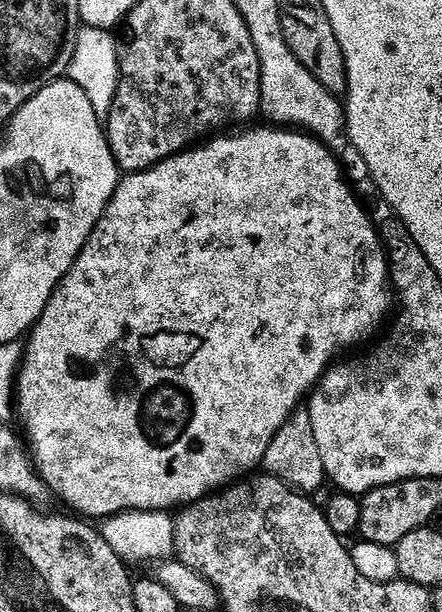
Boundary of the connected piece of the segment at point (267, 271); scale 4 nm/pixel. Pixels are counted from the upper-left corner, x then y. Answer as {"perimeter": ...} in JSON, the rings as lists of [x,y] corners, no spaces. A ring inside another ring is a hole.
{"perimeter":[[[269,127],[273,129],[249,129],[246,133],[237,133],[234,137],[217,135],[206,140],[200,147],[190,148],[184,153],[177,153],[174,157],[154,165],[152,169],[145,169],[142,173],[128,174],[118,184],[115,195],[109,200],[109,205],[103,215],[97,220],[93,234],[81,248],[77,261],[69,268],[69,274],[61,280],[56,291],[51,295],[40,320],[30,330],[22,356],[22,363],[17,376],[16,396],[19,398],[17,409],[19,417],[23,419],[29,437],[30,454],[33,456],[40,476],[49,485],[50,489],[59,495],[78,516],[87,519],[108,519],[124,512],[138,511],[173,511],[178,507],[193,504],[202,497],[208,497],[236,482],[244,469],[253,469],[260,466],[265,460],[265,452],[275,439],[275,435],[298,412],[297,404],[304,402],[312,390],[317,388],[318,381],[325,376],[327,370],[334,364],[337,349],[349,349],[360,341],[365,341],[373,333],[373,328],[389,313],[389,293],[391,297],[391,266],[387,256],[386,246],[379,236],[379,229],[369,222],[363,206],[357,202],[355,194],[349,190],[341,169],[337,166],[338,158],[334,156],[328,145],[322,143],[316,136],[305,131],[290,131],[285,127]]]}

